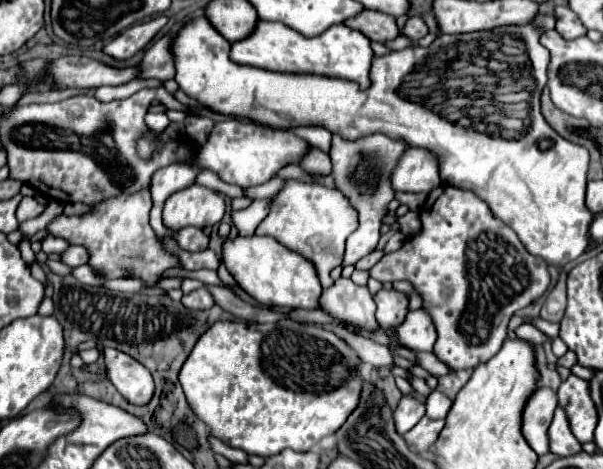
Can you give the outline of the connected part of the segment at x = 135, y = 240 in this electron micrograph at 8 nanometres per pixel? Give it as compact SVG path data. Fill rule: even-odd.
M136 192L130 196L118 196L114 200L104 200L96 204L90 214L84 216L60 216L50 222L48 232L52 236L66 238L70 244L82 244L90 252L90 266L104 272L106 278L142 278L148 286L160 280L166 268L178 266L178 258L166 254L154 230L148 224L152 210L152 198L148 192Z

